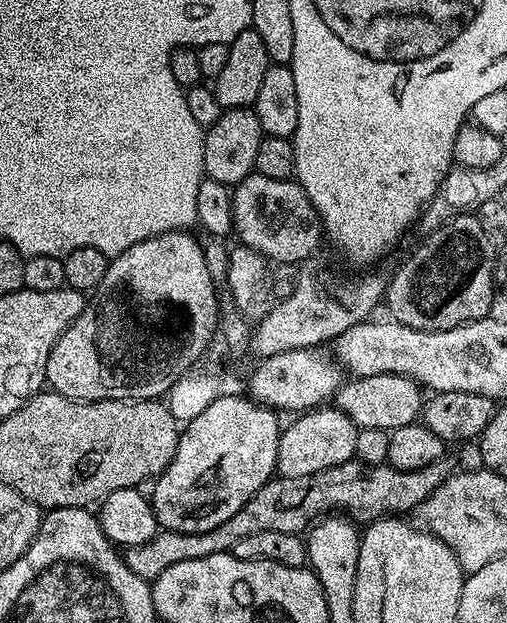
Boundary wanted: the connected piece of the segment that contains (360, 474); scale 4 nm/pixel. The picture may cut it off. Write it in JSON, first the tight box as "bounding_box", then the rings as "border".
{"bounding_box":[123,456,455,582],"border":[[[443,456],[435,463],[427,463],[427,467],[419,467],[419,471],[399,471],[388,463],[369,465],[358,459],[339,463],[339,467],[327,467],[327,471],[315,471],[315,475],[299,475],[298,477],[274,476],[268,481],[231,519],[219,523],[219,527],[211,527],[211,531],[198,533],[180,533],[170,529],[158,531],[152,541],[130,545],[124,550],[123,559],[139,579],[153,582],[163,575],[167,567],[175,563],[183,563],[187,559],[203,559],[207,555],[228,553],[247,535],[256,535],[259,531],[287,531],[298,535],[304,534],[314,523],[326,515],[337,515],[344,511],[354,522],[368,523],[380,521],[383,517],[405,515],[405,512],[416,510],[422,505],[455,471],[452,460]]]}

